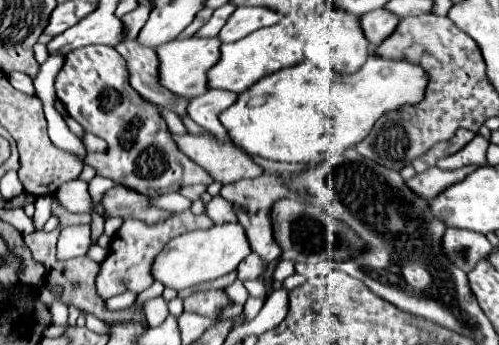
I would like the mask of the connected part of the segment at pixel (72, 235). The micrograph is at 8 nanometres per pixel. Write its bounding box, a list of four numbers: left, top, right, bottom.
[58,226,90,260]

